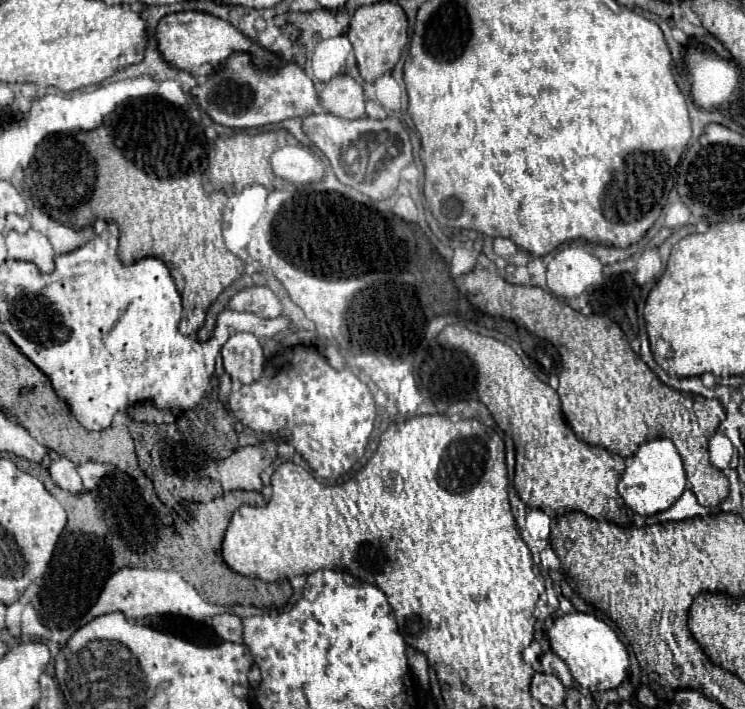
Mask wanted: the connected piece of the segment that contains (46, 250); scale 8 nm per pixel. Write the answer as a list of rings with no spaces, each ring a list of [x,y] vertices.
[[[29,230],[27,234],[17,234],[17,232],[7,232],[5,234],[7,240],[7,250],[9,256],[15,260],[27,260],[37,264],[43,272],[51,272],[53,270],[53,246],[49,244],[49,240],[35,230]]]

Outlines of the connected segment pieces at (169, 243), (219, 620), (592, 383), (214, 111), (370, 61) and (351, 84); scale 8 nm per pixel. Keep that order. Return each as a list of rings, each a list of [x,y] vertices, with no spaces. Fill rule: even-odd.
[[[147,96],[147,98],[135,98],[135,100],[129,100],[125,104],[121,104],[109,120],[105,120],[105,124],[97,130],[91,130],[91,132],[75,132],[75,134],[55,134],[55,136],[49,136],[45,138],[39,146],[37,146],[37,152],[35,152],[35,158],[33,158],[33,180],[35,180],[35,190],[39,192],[39,204],[51,218],[63,222],[65,226],[71,226],[75,230],[79,230],[81,226],[85,224],[91,224],[95,222],[97,218],[103,218],[103,220],[113,220],[117,222],[119,226],[119,258],[123,264],[131,264],[143,256],[155,256],[159,260],[163,260],[173,278],[175,278],[175,284],[177,284],[177,290],[183,298],[183,318],[181,318],[181,324],[179,324],[179,330],[183,334],[197,334],[197,330],[203,326],[205,322],[205,312],[207,308],[211,306],[211,302],[217,300],[217,296],[227,288],[231,286],[235,280],[245,281],[245,287],[240,288],[240,291],[245,288],[250,288],[251,286],[266,285],[269,281],[269,275],[267,271],[258,271],[258,269],[253,269],[256,272],[253,275],[245,274],[245,264],[243,260],[239,260],[237,256],[233,256],[229,250],[227,250],[225,244],[223,244],[223,236],[221,236],[221,216],[223,216],[223,208],[227,204],[227,196],[225,192],[211,192],[207,194],[203,190],[203,184],[201,184],[201,156],[205,154],[205,134],[203,134],[203,128],[199,126],[197,120],[193,120],[183,108],[175,106],[175,104],[169,104],[165,102],[163,98],[157,98],[157,96]],[[183,132],[187,136],[187,140],[183,142],[183,138],[179,138]]]
[[[219,614],[213,618],[213,628],[219,638],[241,644],[243,642],[243,628],[241,628],[241,618],[235,614]]]
[[[485,254],[479,256],[471,272],[455,278],[455,286],[481,312],[511,320],[559,350],[563,370],[559,374],[557,394],[563,414],[579,440],[627,458],[649,440],[671,438],[685,462],[687,480],[699,504],[711,508],[727,498],[729,480],[721,470],[711,466],[707,452],[709,438],[725,418],[717,400],[665,386],[631,350],[623,330],[613,320],[605,315],[575,312],[543,288],[505,282]]]
[[[233,54],[221,70],[207,76],[191,90],[195,102],[211,116],[213,122],[231,128],[259,128],[295,116],[315,114],[319,108],[313,80],[295,62],[259,72],[249,54]]]
[[[377,2],[371,6],[361,6],[355,12],[351,26],[347,30],[347,38],[353,44],[357,66],[359,66],[361,76],[365,78],[365,82],[375,82],[385,72],[395,68],[395,64],[399,62],[401,52],[409,40],[407,28],[409,28],[409,24],[407,24],[405,10],[395,2]]]
[[[339,74],[333,80],[329,80],[321,92],[321,106],[345,120],[355,120],[355,118],[365,118],[365,92],[363,86],[359,82],[355,82],[351,76],[347,74]]]

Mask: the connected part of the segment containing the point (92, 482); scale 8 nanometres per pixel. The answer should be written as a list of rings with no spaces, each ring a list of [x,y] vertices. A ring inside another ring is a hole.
[[[93,461],[79,464],[77,470],[79,470],[81,478],[83,478],[83,486],[85,486],[85,490],[93,490],[93,488],[99,484],[99,480],[107,474],[105,464],[99,464],[99,462]]]

